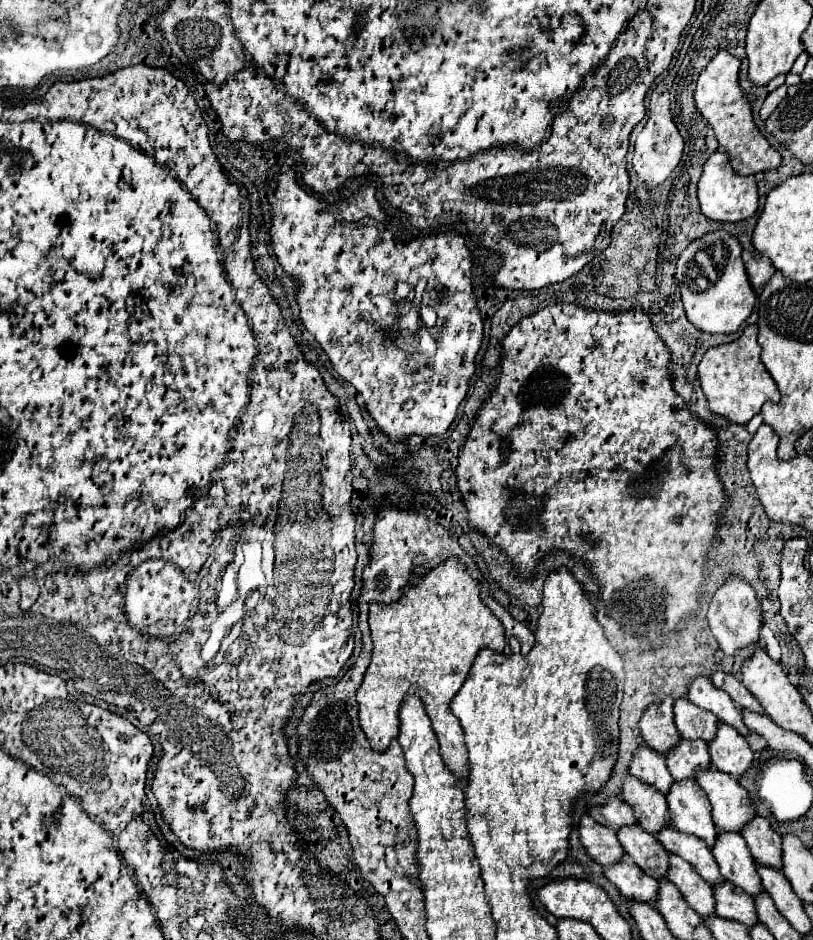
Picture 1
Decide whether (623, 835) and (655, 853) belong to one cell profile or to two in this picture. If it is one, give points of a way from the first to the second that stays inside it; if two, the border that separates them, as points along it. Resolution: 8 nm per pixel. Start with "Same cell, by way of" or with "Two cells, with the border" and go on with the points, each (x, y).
Same cell, by way of (641, 856)

